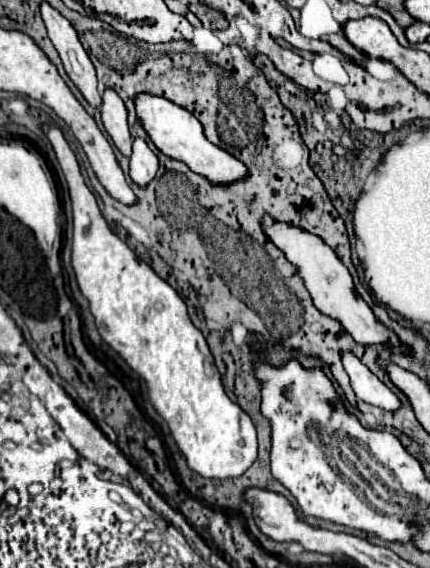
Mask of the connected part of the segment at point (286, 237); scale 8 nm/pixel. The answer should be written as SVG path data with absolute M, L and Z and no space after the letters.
M267 214L261 218L261 228L263 228L265 236L297 268L297 274L305 282L305 288L309 290L309 294L313 298L313 304L317 306L319 312L323 312L325 316L331 316L331 318L339 320L343 324L343 328L355 338L355 342L361 342L361 344L379 344L379 342L385 342L385 344L389 344L391 352L399 352L399 354L407 352L407 348L395 338L395 334L391 330L387 330L385 326L381 326L375 320L371 308L355 292L355 286L353 286L349 270L343 266L343 262L335 256L335 252L319 236L303 230L301 226L293 226L289 222L273 220Z

